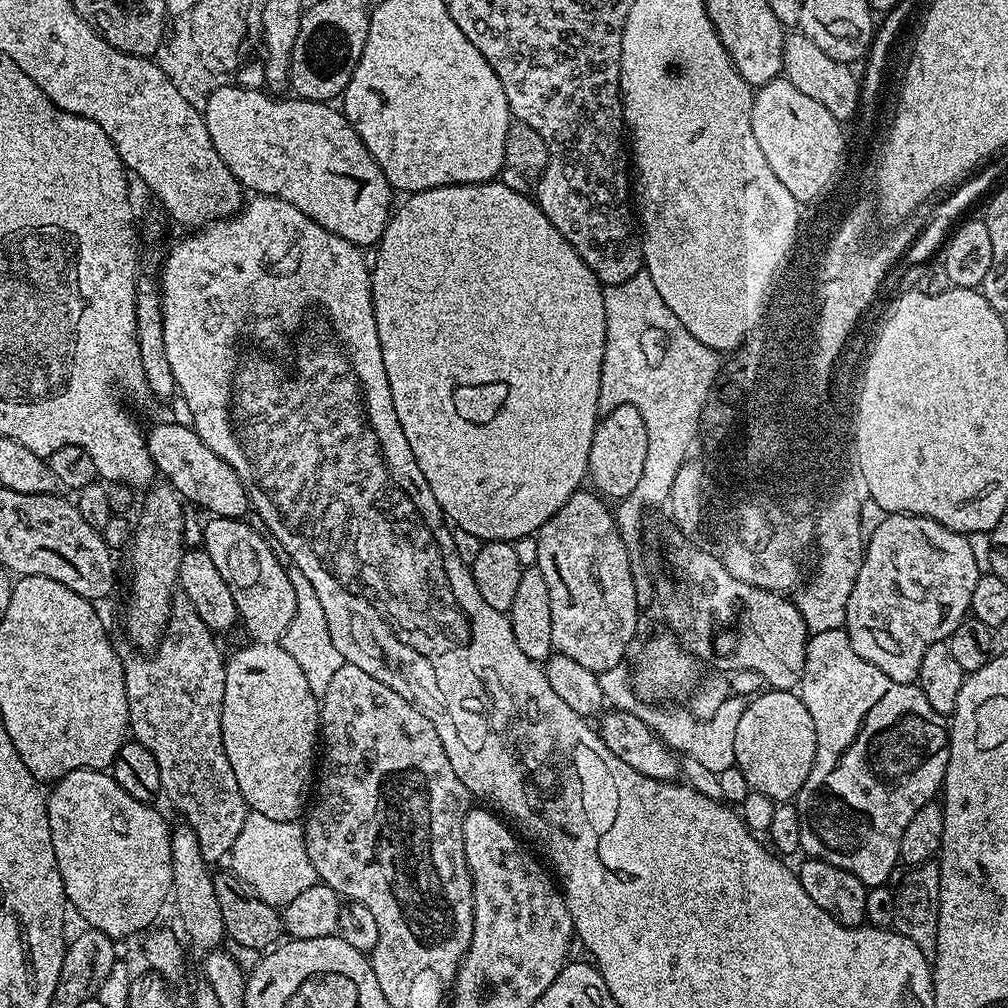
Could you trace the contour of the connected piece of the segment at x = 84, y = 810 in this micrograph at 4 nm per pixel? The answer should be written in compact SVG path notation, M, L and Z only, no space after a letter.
M98 768L70 770L70 774L55 781L51 788L52 793L49 791L46 796L50 838L56 865L64 879L67 903L80 911L87 927L96 928L113 938L132 936L139 928L147 929L159 914L164 899L169 899L172 887L172 833L159 807L130 798L114 777Z

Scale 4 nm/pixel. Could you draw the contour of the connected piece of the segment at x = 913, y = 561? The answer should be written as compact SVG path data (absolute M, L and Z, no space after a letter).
M888 514L881 519L878 530L867 537L864 550L864 561L858 570L858 578L854 582L854 590L850 590L850 602L846 606L846 622L844 628L850 638L850 646L854 646L854 654L882 670L886 678L894 678L894 682L913 683L920 675L922 654L930 650L930 646L947 641L948 635L958 627L969 615L972 606L974 586L978 586L978 578L982 573L978 570L978 562L974 562L974 550L970 550L970 542L963 532L955 532L925 516L911 514Z

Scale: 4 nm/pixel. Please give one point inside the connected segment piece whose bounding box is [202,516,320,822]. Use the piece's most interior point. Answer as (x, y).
(270, 718)

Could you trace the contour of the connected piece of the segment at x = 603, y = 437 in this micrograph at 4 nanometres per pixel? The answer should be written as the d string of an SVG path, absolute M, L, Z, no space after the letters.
M623 404L614 410L604 412L594 430L594 442L590 442L587 479L590 484L592 480L591 487L609 501L625 500L634 490L634 486L642 482L644 463L646 463L646 422L642 422L638 406Z

